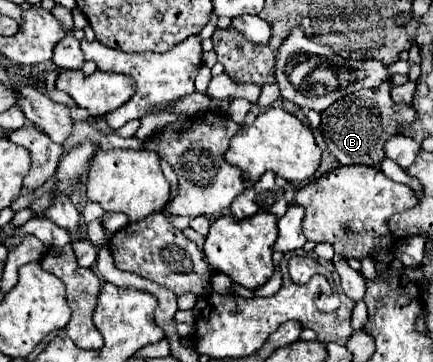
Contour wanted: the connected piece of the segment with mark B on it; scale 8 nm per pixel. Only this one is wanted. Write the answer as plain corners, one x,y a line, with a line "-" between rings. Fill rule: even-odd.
390,82
382,84
382,88
376,90
360,90
356,94
350,94
338,102
334,102
330,108
322,112
322,136
326,140
328,150
338,158
340,164
364,164
364,166
380,166
384,158
384,144
390,136
398,134
400,126
412,124
416,112
406,108
398,108
398,104
390,98

